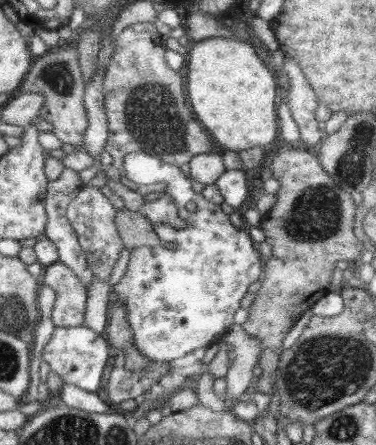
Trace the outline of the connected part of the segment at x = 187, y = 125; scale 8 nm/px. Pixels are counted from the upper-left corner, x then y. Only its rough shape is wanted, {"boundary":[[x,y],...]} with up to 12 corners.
{"boundary":[[154,22],[125,27],[103,81],[124,170],[211,153]]}

